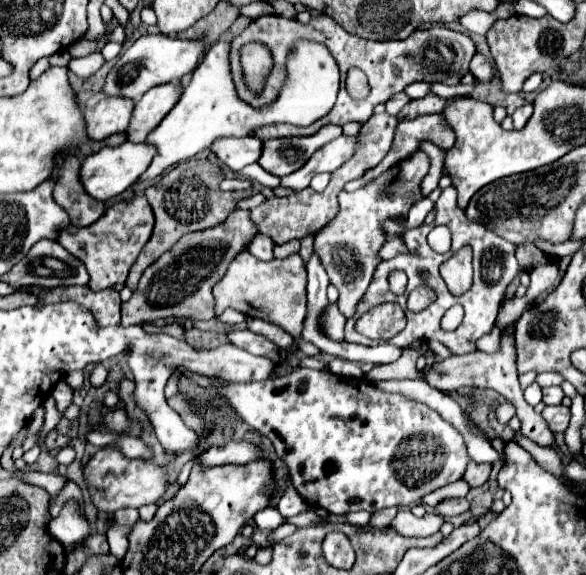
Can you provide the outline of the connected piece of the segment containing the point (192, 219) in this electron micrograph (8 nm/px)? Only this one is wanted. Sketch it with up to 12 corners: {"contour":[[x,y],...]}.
{"contour":[[186,160],[146,188],[154,232],[128,275],[140,276],[184,234],[224,224],[242,198],[224,172]]}

